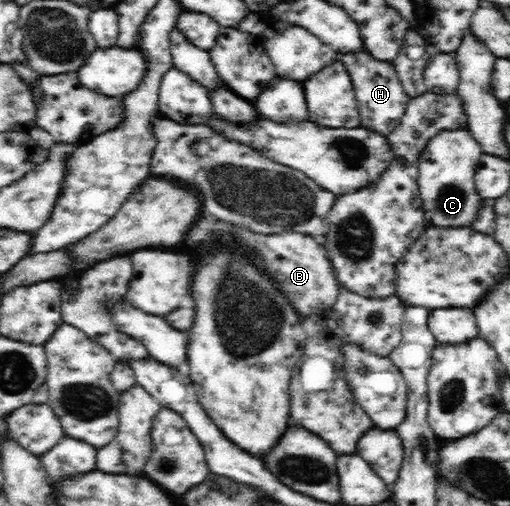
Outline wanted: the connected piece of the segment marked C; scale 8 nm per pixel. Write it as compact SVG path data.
M468 128L465 130L451 129L449 132L443 129L431 137L419 155L417 178L419 196L423 201L423 211L426 216L426 227L461 228L472 226L475 216L478 216L484 205L484 198L477 194L474 183L475 166L479 156L481 156L481 148Z

